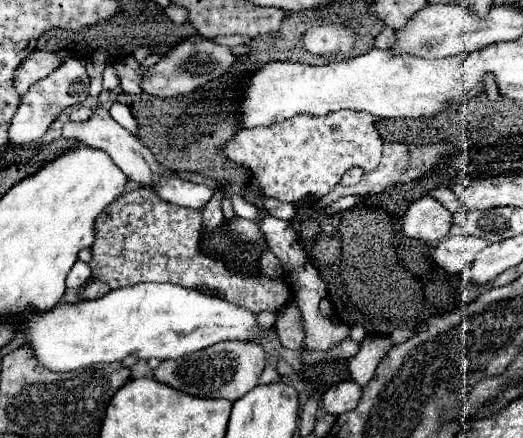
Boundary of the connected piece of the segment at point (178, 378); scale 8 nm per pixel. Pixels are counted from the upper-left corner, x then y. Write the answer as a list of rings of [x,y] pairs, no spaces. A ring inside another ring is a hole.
[[[225,340],[211,348],[205,348],[203,352],[189,354],[185,358],[175,360],[163,360],[155,372],[153,378],[157,382],[163,382],[171,388],[177,388],[181,392],[187,392],[191,396],[201,398],[227,398],[227,400],[239,400],[249,390],[253,390],[259,384],[259,376],[265,368],[265,350],[259,342],[243,342],[243,340]]]

